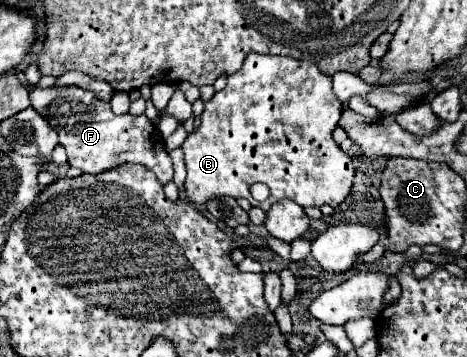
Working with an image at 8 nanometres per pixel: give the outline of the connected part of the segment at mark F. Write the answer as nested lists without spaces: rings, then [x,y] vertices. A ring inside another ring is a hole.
[[[54,86],[54,88],[30,88],[32,108],[46,118],[60,136],[60,144],[68,152],[68,162],[88,174],[112,170],[124,162],[142,164],[152,170],[162,184],[174,176],[172,160],[164,148],[164,140],[158,128],[146,116],[116,116],[108,102],[96,98],[94,92],[80,86]]]

